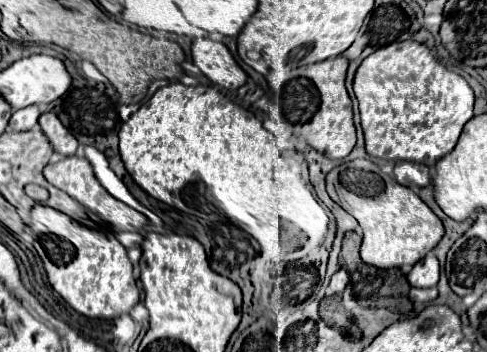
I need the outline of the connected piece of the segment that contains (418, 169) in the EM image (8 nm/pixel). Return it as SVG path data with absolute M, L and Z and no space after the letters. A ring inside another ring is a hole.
M398 162L394 168L396 180L412 190L420 190L432 184L430 170L424 164L414 164L414 162Z

